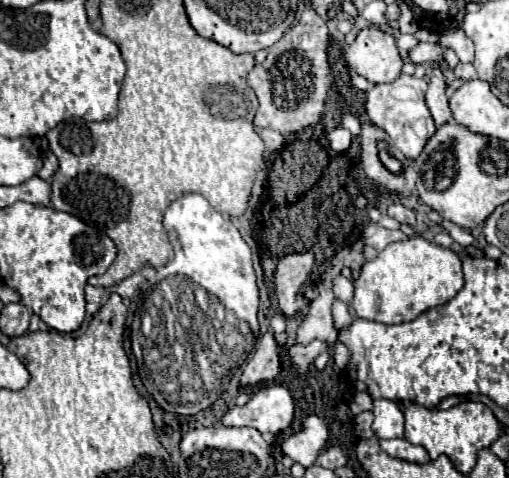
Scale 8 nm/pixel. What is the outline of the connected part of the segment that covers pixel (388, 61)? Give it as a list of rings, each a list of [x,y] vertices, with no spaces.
[[[378,27],[358,31],[354,43],[346,51],[346,63],[370,83],[390,83],[400,75],[402,69],[396,39]]]

